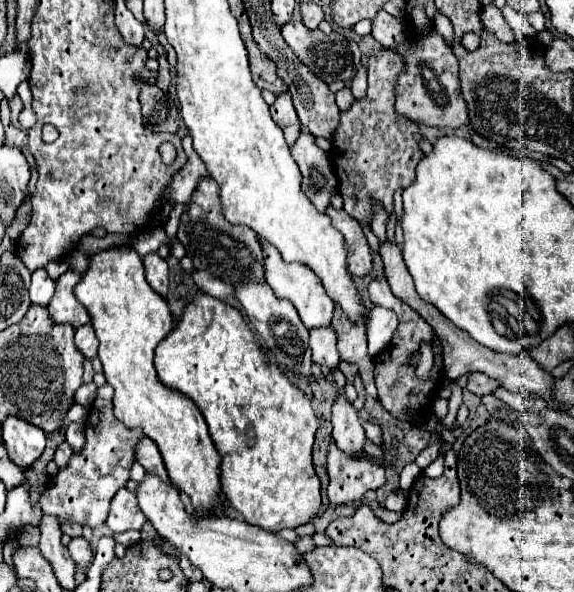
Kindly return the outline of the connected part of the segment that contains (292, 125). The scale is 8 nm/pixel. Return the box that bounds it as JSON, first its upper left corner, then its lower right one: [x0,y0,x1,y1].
[270,93,302,145]

